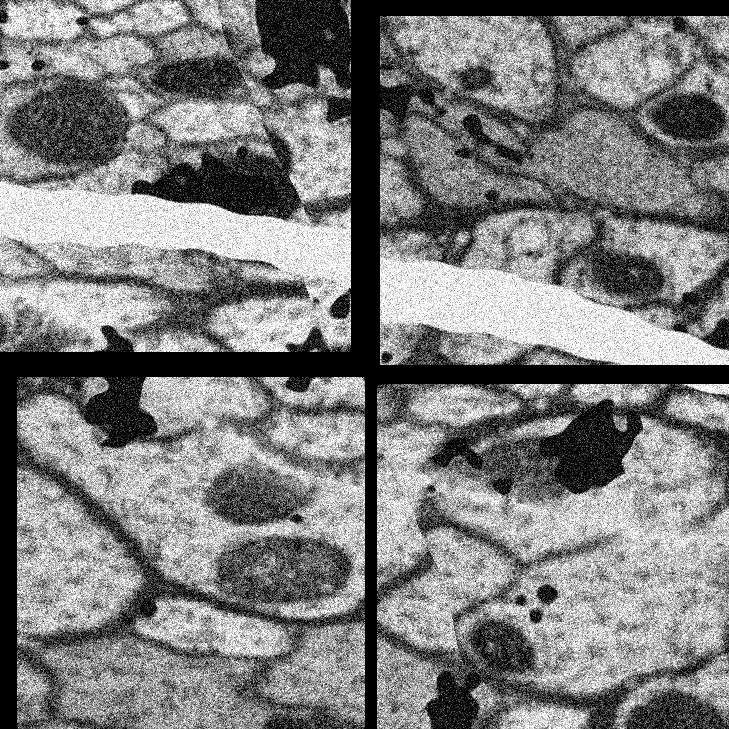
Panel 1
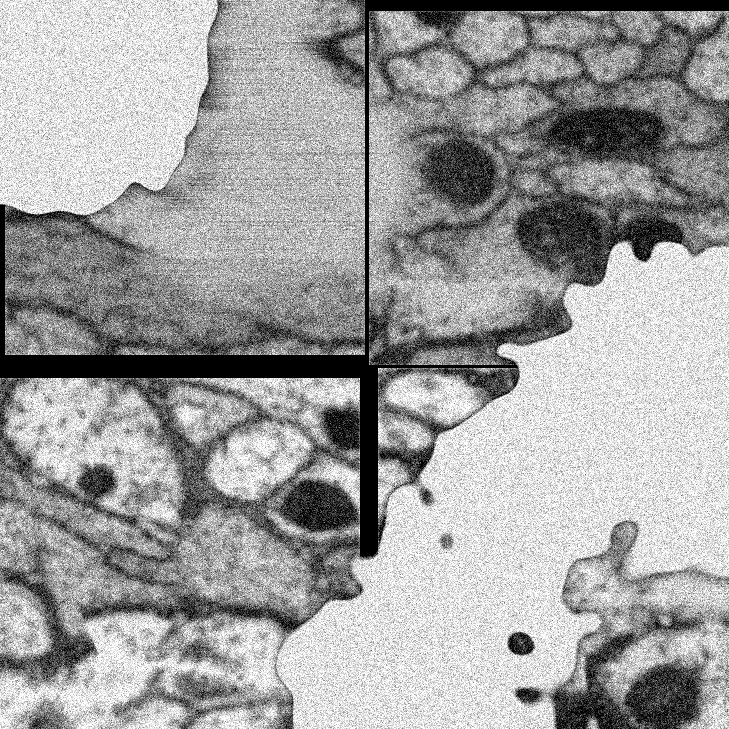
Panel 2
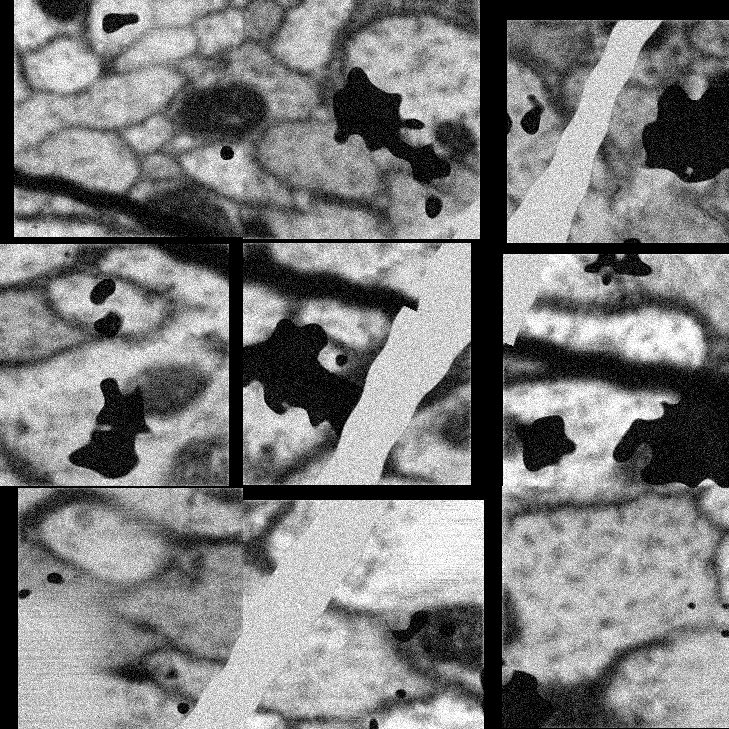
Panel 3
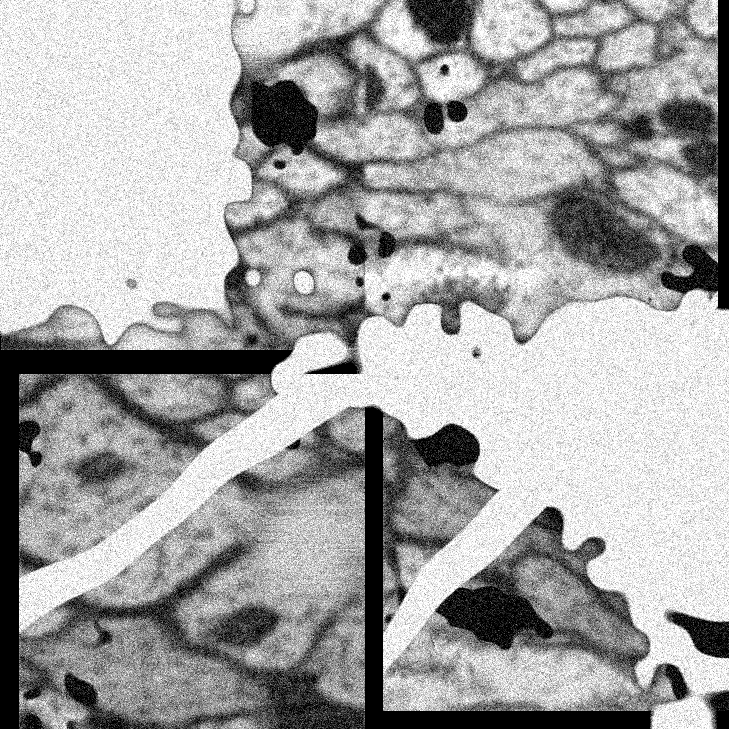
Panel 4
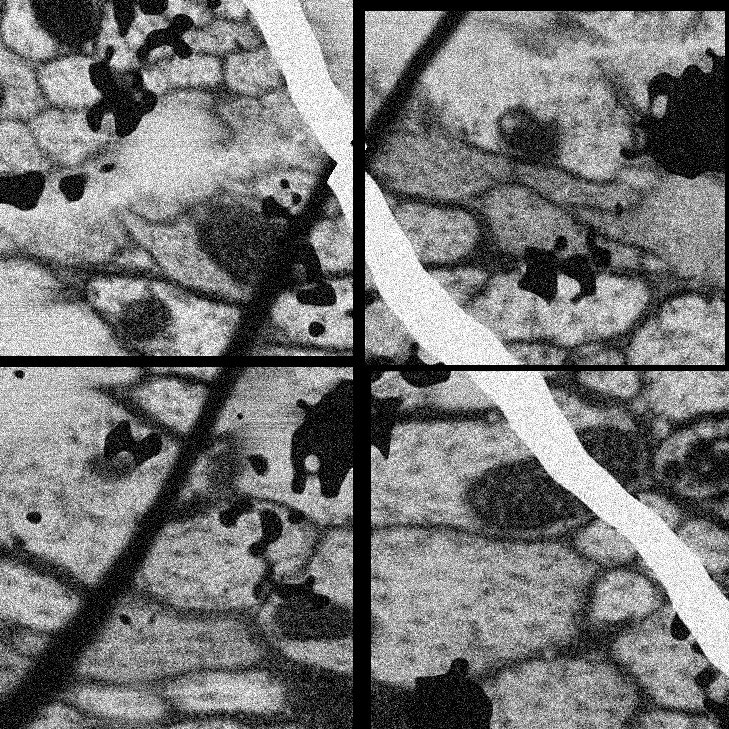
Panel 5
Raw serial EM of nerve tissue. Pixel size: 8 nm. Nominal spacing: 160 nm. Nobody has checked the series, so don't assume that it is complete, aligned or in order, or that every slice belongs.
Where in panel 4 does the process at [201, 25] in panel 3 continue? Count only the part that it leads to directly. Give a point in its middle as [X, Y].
[635, 46]

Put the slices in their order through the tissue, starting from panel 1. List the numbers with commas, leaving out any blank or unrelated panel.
1, 2, 3, 5, 4

